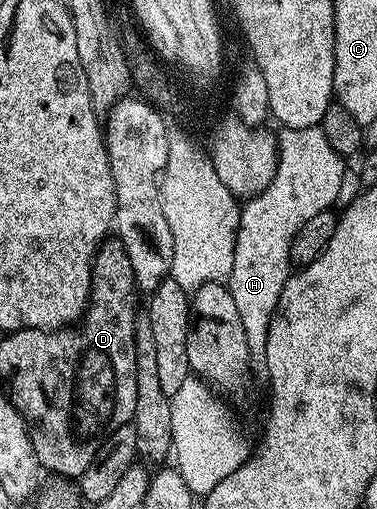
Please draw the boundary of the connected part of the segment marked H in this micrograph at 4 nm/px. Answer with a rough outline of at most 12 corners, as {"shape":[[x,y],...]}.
{"shape":[[321,126],[277,132],[274,187],[241,204],[228,278],[266,354],[298,227],[346,179]]}

